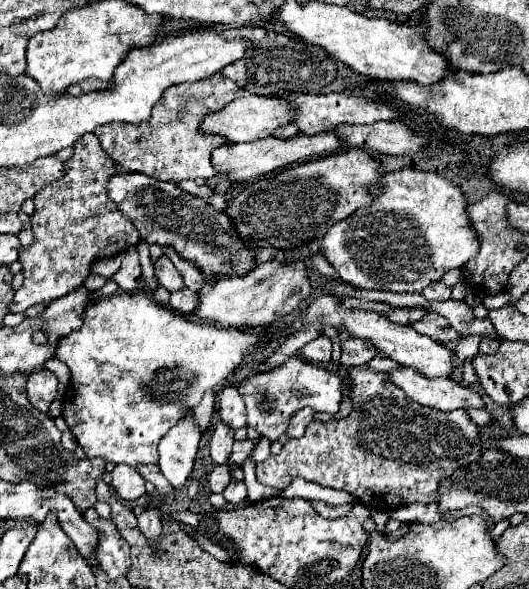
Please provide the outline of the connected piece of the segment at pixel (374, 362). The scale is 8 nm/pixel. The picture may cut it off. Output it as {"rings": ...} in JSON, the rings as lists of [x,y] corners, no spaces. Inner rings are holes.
{"rings":[[[375,355],[369,363],[367,363],[367,369],[375,371],[375,373],[383,373],[383,371],[391,371],[391,367],[399,367],[399,363],[387,359],[387,357],[381,357],[381,355]]]}

